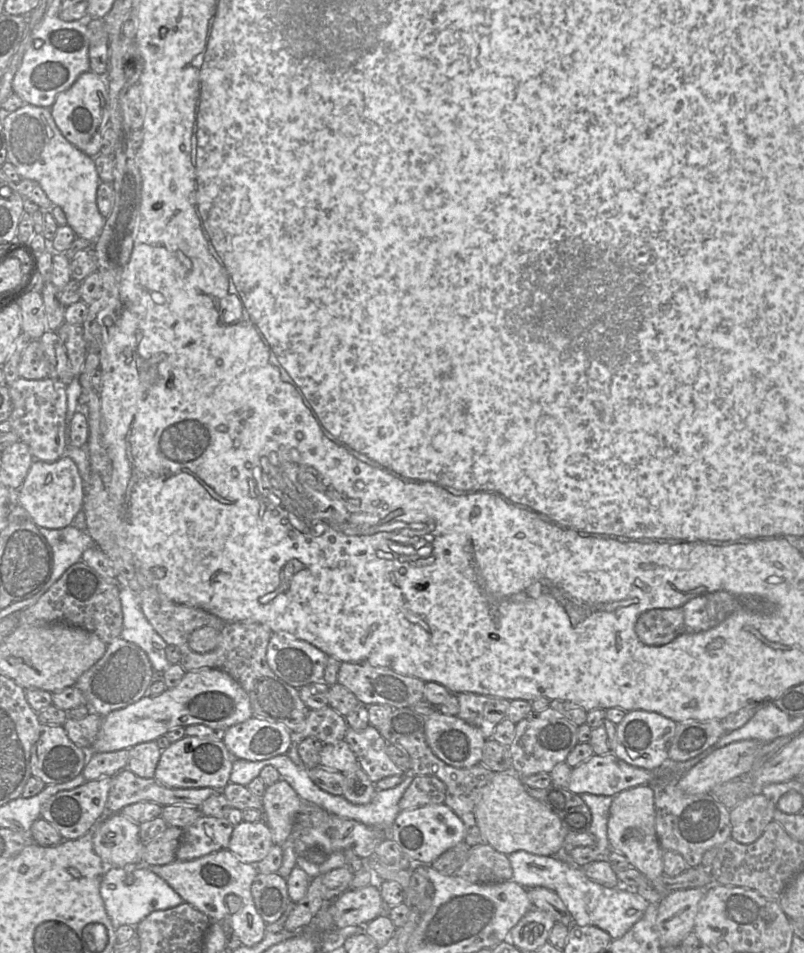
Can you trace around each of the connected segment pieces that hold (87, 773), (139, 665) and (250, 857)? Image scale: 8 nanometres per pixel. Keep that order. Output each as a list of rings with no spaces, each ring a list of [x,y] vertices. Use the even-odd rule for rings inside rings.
[[[129,749],[113,752],[90,753],[82,774],[86,781],[97,780],[102,777],[113,777],[126,769],[129,759]]]
[[[117,638],[107,644],[106,652],[102,658],[78,678],[74,687],[83,693],[90,713],[105,717],[109,713],[125,708],[146,696],[153,683],[153,673],[152,664],[140,647]]]
[[[264,820],[245,822],[234,826],[228,850],[241,861],[256,865],[274,845],[271,831]]]

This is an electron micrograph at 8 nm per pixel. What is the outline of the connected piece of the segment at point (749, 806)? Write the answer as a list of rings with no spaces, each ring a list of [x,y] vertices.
[[[760,791],[753,793],[730,810],[731,838],[741,844],[754,843],[774,820],[775,808]]]

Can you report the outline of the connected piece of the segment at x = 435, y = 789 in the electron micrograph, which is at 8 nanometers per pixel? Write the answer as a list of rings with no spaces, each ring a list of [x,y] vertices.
[[[415,776],[412,783],[399,801],[400,811],[437,805],[444,803],[446,798],[445,784],[434,776]]]

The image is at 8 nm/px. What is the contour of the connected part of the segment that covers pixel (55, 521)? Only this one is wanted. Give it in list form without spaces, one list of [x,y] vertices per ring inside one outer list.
[[[63,456],[55,462],[34,460],[20,487],[14,492],[14,501],[21,505],[39,528],[63,529],[73,524],[83,510],[85,486],[74,460]]]

